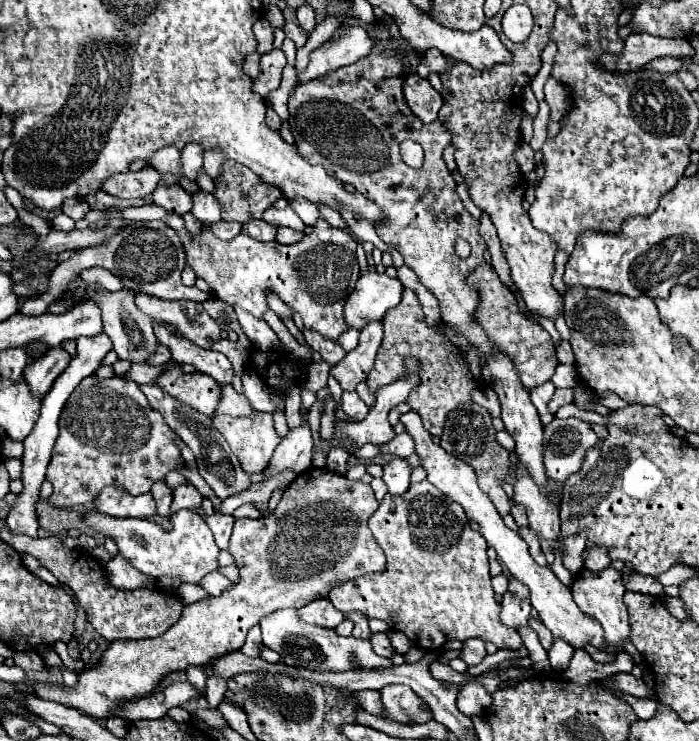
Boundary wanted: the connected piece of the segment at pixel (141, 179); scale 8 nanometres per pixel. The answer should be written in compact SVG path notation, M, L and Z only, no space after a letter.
M145 167L137 173L127 173L113 175L107 177L101 183L101 191L119 197L119 199L141 199L141 197L149 197L153 193L153 189L157 187L161 175L153 169L153 167Z

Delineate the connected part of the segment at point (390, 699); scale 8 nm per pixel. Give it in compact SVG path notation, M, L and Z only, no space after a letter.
M385 685L381 689L381 701L385 707L381 717L389 717L399 723L427 723L433 719L427 703L407 685Z

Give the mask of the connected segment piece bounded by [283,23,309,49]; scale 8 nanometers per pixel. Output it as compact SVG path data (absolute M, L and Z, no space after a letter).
M287 23L283 31L285 31L285 35L287 35L289 39L293 39L293 41L297 43L297 49L301 49L301 47L305 45L307 37L309 37L301 27L297 27L297 25L293 25L293 23Z

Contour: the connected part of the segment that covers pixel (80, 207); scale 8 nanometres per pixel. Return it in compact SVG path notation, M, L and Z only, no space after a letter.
M65 199L61 211L69 215L73 221L79 221L89 211L89 203L85 199Z

